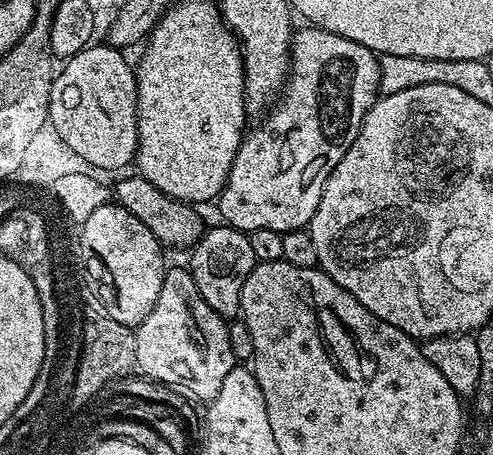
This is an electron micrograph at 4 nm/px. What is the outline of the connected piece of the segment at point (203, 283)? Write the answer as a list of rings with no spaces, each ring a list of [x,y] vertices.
[[[219,223],[205,232],[204,238],[192,246],[190,256],[186,262],[194,283],[198,283],[198,291],[202,291],[202,299],[218,311],[218,315],[225,319],[232,319],[240,313],[240,296],[242,283],[250,275],[250,271],[258,263],[254,250],[250,248],[248,234],[241,229],[234,229],[227,223]]]

